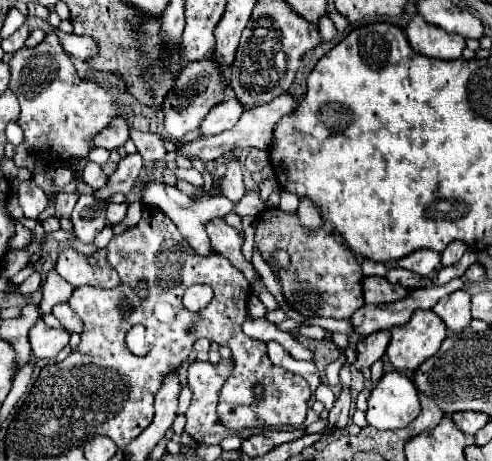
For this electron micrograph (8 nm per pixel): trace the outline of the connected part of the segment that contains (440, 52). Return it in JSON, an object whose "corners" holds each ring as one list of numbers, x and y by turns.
{"corners":[[413,16,405,28,407,40,417,54,441,60,461,58,465,48,465,38,459,34,449,34,443,28,425,22,419,16]]}

